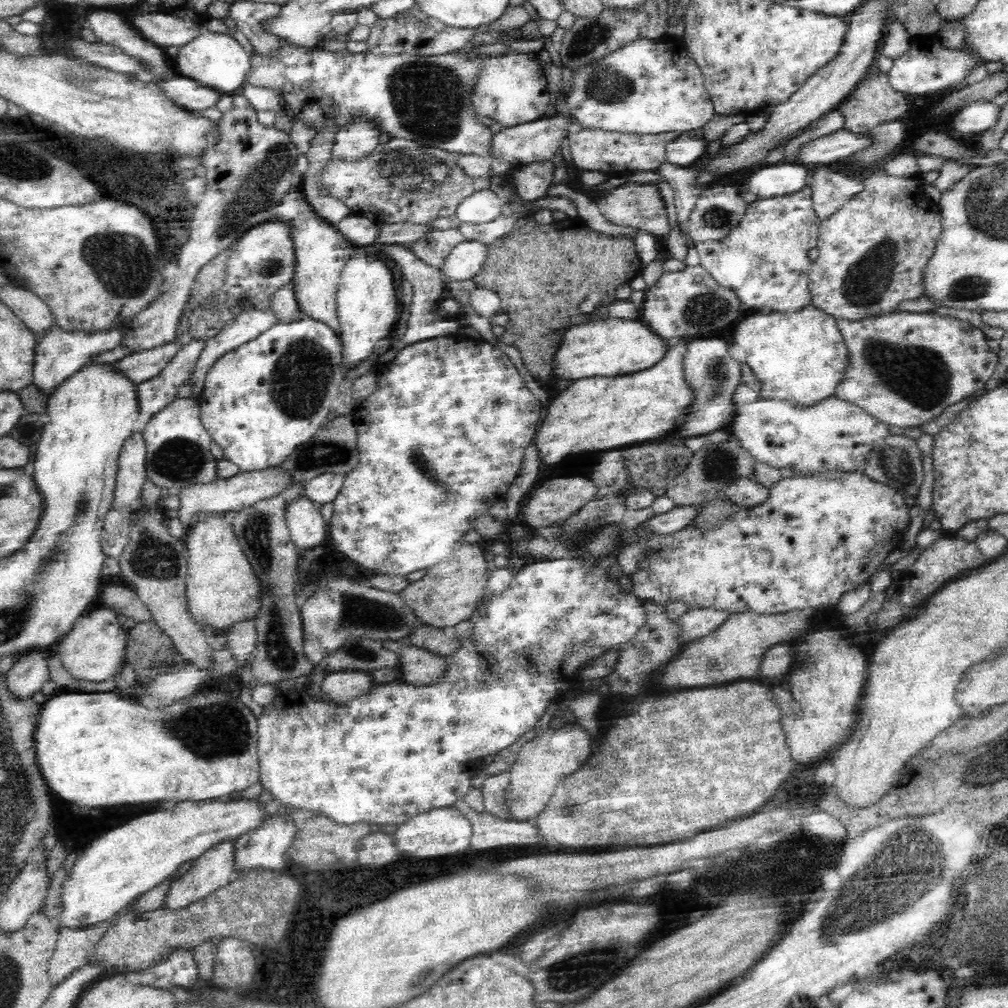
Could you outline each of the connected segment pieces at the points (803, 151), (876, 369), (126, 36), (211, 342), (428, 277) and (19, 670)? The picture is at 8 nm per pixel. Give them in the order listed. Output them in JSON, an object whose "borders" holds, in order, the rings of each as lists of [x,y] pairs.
{"borders":[[[[842,128],[820,136],[817,140],[804,142],[793,162],[801,163],[804,166],[829,164],[870,146],[872,142],[874,140],[870,139],[869,132],[863,131],[860,134],[854,134]]],[[[896,310],[864,320],[835,320],[849,351],[849,366],[835,395],[887,425],[904,429],[920,428],[922,424],[942,415],[948,406],[961,402],[980,388],[985,388],[984,385],[998,366],[998,354],[991,350],[990,340],[982,330],[973,327],[968,321],[948,315],[942,316],[930,311],[913,313]]],[[[92,10],[92,12],[88,12],[86,16],[84,16],[84,23],[83,24],[76,24],[73,26],[72,24],[67,25],[67,28],[75,27],[80,28],[82,25],[87,25],[92,32],[96,35],[96,38],[99,42],[103,42],[104,44],[108,44],[110,46],[115,46],[119,48],[124,54],[128,56],[134,57],[134,59],[138,59],[142,65],[146,65],[146,69],[150,69],[150,77],[154,81],[162,81],[170,79],[176,76],[176,72],[174,69],[168,65],[168,55],[165,52],[165,48],[159,47],[157,44],[154,44],[152,41],[146,40],[136,29],[132,26],[131,21],[129,18],[124,18],[122,14],[116,14],[116,12],[110,12],[110,10]]],[[[246,309],[237,314],[216,336],[206,341],[206,347],[201,351],[195,370],[188,380],[191,384],[192,396],[196,397],[203,392],[206,374],[212,369],[218,358],[235,350],[243,343],[257,338],[263,331],[278,323],[278,317],[272,309]]],[[[381,244],[377,245],[376,256],[380,259],[384,259],[388,262],[394,260],[397,266],[402,268],[402,274],[404,279],[411,281],[413,285],[413,299],[412,306],[410,306],[410,318],[408,318],[408,328],[405,331],[404,337],[393,345],[393,348],[383,354],[379,360],[379,366],[385,363],[390,363],[396,356],[399,350],[408,346],[408,344],[414,344],[414,342],[420,342],[420,340],[428,340],[428,338],[434,338],[434,336],[448,336],[459,335],[460,329],[463,326],[461,317],[443,318],[436,321],[432,310],[436,306],[436,302],[440,300],[440,292],[447,292],[446,279],[444,279],[444,273],[438,268],[434,268],[428,264],[424,264],[421,260],[418,260],[414,253],[411,251],[410,246],[402,246],[401,244]]],[[[30,651],[24,653],[20,658],[17,658],[7,672],[6,684],[8,685],[8,691],[16,697],[16,699],[25,699],[28,697],[34,697],[32,694],[38,692],[45,682],[48,682],[50,678],[48,661],[46,654],[42,654],[42,651]]]]}

